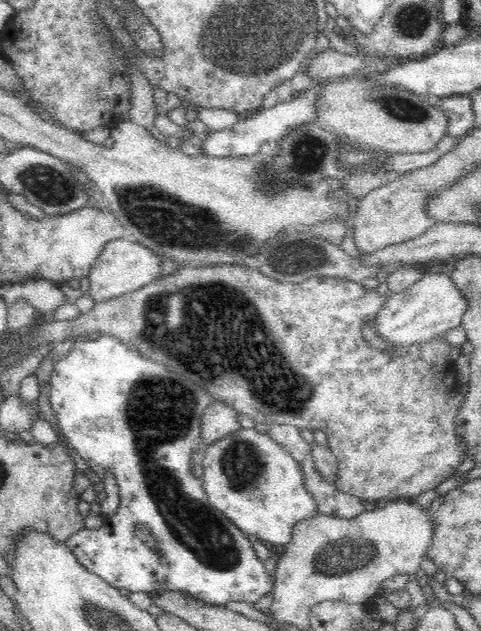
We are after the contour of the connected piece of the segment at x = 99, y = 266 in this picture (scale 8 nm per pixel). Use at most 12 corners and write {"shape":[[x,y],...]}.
{"shape":[[128,236],[104,248],[87,292],[95,303],[162,276],[160,255]]}

